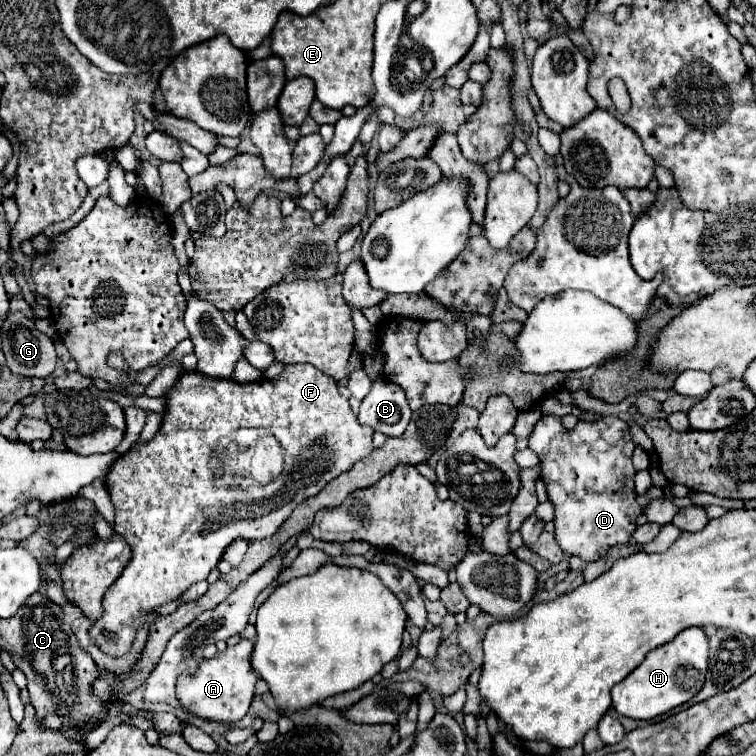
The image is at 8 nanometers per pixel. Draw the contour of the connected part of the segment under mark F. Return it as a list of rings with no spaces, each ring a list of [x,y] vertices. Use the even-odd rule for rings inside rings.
[[[309,363],[287,365],[279,377],[275,377],[275,379],[261,377],[255,383],[237,383],[233,379],[229,379],[229,381],[209,381],[209,377],[201,377],[201,373],[197,373],[197,371],[183,371],[177,377],[177,381],[173,383],[173,387],[169,389],[169,397],[165,395],[163,423],[161,423],[157,435],[153,437],[153,441],[133,445],[127,453],[123,453],[121,457],[117,457],[117,461],[113,463],[113,469],[109,469],[109,477],[105,477],[111,501],[115,505],[115,533],[121,535],[129,543],[129,547],[131,547],[131,559],[125,565],[121,577],[109,587],[109,591],[105,595],[105,613],[103,613],[101,619],[93,621],[93,629],[91,629],[93,641],[105,653],[111,653],[111,657],[125,655],[131,649],[135,631],[139,629],[139,625],[143,623],[143,619],[149,619],[149,617],[155,615],[153,613],[155,607],[179,599],[193,583],[207,579],[209,571],[215,569],[215,565],[221,559],[223,551],[235,539],[255,541],[255,539],[271,537],[285,523],[285,519],[293,513],[293,509],[301,501],[305,501],[307,497],[317,495],[329,481],[333,481],[341,473],[349,471],[359,459],[367,457],[373,451],[373,433],[375,433],[373,429],[369,429],[369,427],[365,427],[365,425],[361,425],[357,421],[357,415],[351,411],[347,397],[343,397],[337,391],[337,383],[331,377],[327,377],[325,373],[321,373],[319,369],[315,369],[313,365],[309,365]],[[255,451],[279,451],[279,455],[267,453],[267,455],[261,455],[257,459]]]

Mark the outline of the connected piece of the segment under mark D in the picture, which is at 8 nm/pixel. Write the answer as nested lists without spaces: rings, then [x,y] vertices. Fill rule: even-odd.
[[[543,415],[531,437],[529,447],[539,455],[541,469],[543,469],[543,483],[549,493],[549,501],[555,505],[555,537],[561,549],[569,555],[577,555],[583,561],[597,561],[601,559],[609,547],[617,543],[631,543],[631,535],[637,529],[637,517],[641,513],[641,507],[637,503],[637,491],[635,491],[635,469],[631,463],[631,455],[635,449],[635,441],[631,435],[631,441],[625,439],[623,429],[629,429],[625,421],[621,421],[617,415],[605,415],[597,417],[595,421],[579,421],[575,429],[565,431],[561,425],[561,419],[555,415]]]

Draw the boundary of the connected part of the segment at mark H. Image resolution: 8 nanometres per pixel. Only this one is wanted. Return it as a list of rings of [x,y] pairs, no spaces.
[[[683,629],[673,641],[649,651],[645,661],[611,689],[613,707],[631,719],[653,719],[695,697],[707,675],[709,639],[703,629]]]

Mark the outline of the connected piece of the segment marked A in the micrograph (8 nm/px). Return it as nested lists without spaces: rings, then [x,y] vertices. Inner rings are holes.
[[[241,639],[237,645],[227,647],[225,651],[217,653],[211,659],[203,659],[193,675],[179,675],[177,679],[177,699],[179,705],[207,721],[219,721],[219,723],[237,723],[245,717],[249,711],[249,705],[255,695],[255,683],[257,675],[253,673],[249,665],[249,657],[253,651],[253,641]]]

